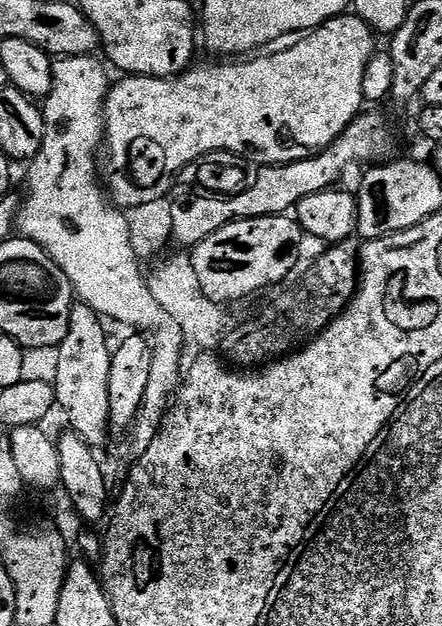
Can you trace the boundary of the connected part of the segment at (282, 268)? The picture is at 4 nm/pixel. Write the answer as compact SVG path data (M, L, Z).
M292 215L256 216L250 220L236 220L223 230L215 230L211 238L203 238L191 250L196 277L201 292L211 302L228 306L244 296L253 296L272 284L281 284L297 264L303 233Z

